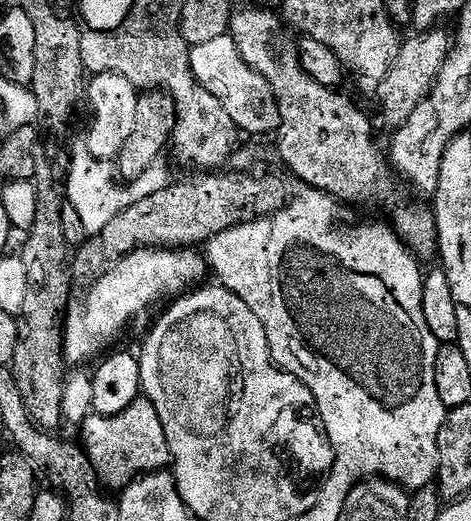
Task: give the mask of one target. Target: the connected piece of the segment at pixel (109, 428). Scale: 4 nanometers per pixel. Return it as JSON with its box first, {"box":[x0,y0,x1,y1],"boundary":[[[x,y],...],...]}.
{"box":[79,394,170,490],"boundary":[[[144,394],[138,395],[137,400],[127,406],[127,410],[119,410],[119,414],[114,416],[89,415],[79,426],[79,432],[85,457],[93,467],[92,475],[106,489],[123,490],[141,476],[170,467],[167,434],[163,430],[163,422],[159,422],[159,410],[155,410]]]}

